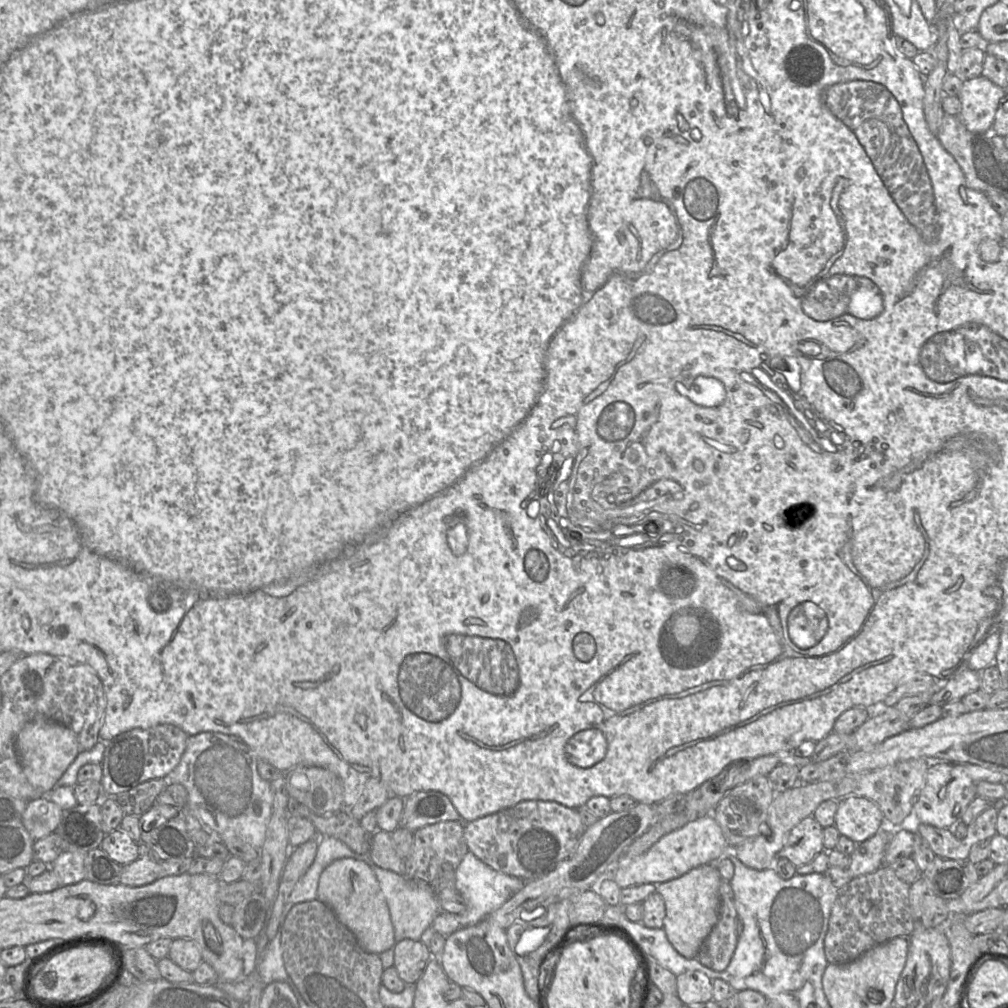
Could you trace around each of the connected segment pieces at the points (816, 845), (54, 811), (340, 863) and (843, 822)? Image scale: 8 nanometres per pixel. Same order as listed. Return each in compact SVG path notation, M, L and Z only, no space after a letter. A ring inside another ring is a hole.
M812 815L803 819L789 832L777 858L788 859L796 868L810 863L824 851L823 830Z
M45 797L28 801L22 815L22 822L30 836L36 841L52 832L58 826L63 809Z
M341 858L329 864L320 875L317 900L332 909L337 919L354 934L364 951L379 955L396 944L386 899L373 870L364 861Z
M848 795L837 802L834 826L857 844L874 836L884 822L882 811L868 798Z

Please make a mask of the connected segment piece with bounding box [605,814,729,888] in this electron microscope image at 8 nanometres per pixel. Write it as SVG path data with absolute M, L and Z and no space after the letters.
M712 814L698 817L655 842L646 852L619 864L605 878L612 878L620 888L636 884L660 884L676 879L705 864L715 864L729 851L723 833Z

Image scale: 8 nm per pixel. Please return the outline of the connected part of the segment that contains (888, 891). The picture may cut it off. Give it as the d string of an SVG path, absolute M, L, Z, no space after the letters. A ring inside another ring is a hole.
M881 866L876 871L853 878L838 889L824 938L824 953L829 964L853 962L875 946L896 937L909 937L915 930L909 901L910 885L899 879L893 867Z

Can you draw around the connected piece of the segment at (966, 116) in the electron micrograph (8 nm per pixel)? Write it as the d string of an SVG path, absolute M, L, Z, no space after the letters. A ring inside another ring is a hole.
M980 75L964 79L958 97L962 104L959 118L974 133L991 133L995 113L1006 89Z

